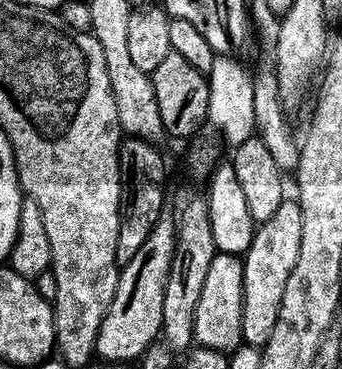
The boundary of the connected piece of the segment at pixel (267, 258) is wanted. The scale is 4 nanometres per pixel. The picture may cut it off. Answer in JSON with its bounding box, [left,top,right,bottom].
[242,201,302,349]

